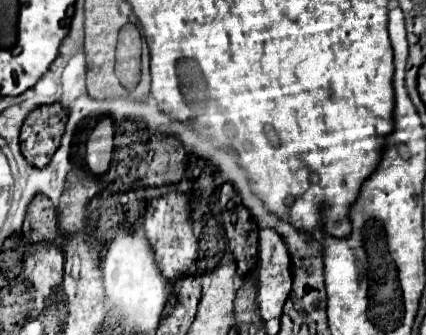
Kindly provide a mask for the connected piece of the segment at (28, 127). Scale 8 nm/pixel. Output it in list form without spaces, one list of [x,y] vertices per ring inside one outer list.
[[[58,102],[38,106],[26,116],[20,134],[20,146],[30,164],[46,166],[50,162],[52,154],[60,146],[66,118],[68,110]]]

